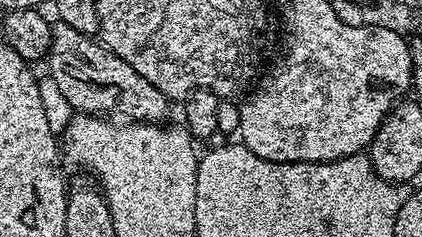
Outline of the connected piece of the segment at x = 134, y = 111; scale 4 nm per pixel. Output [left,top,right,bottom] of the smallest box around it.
[46,22,170,123]

